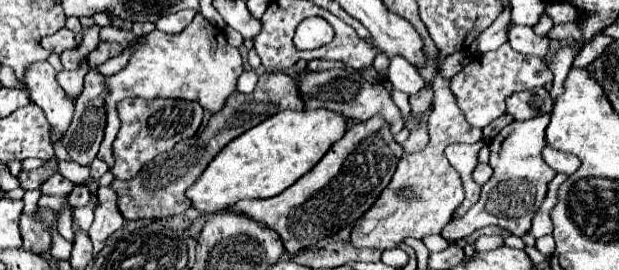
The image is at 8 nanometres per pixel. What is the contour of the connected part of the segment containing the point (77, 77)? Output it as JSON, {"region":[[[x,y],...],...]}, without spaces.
{"region":[[[87,59],[81,61],[79,69],[75,71],[59,71],[57,73],[57,83],[61,85],[61,89],[71,95],[71,97],[77,97],[83,89],[83,77],[87,73]]]}

